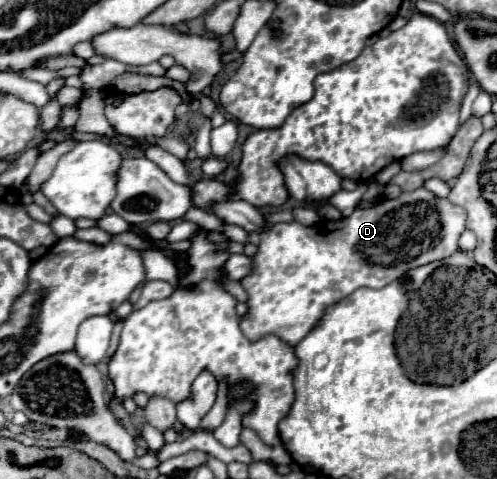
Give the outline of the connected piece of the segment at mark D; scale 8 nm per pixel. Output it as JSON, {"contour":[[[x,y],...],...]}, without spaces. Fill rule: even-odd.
{"contour":[[[424,187],[412,193],[402,193],[398,199],[382,199],[372,209],[356,209],[350,217],[340,221],[322,221],[314,227],[304,227],[296,221],[274,223],[268,231],[260,233],[262,243],[258,245],[258,253],[252,257],[256,267],[254,273],[240,281],[250,297],[250,313],[242,319],[242,331],[250,341],[258,341],[268,333],[274,333],[286,343],[296,345],[318,325],[330,305],[346,299],[356,289],[380,289],[390,281],[400,279],[410,269],[454,255],[458,251],[458,237],[466,229],[464,223],[464,209],[450,205],[448,199],[440,199]]]}

